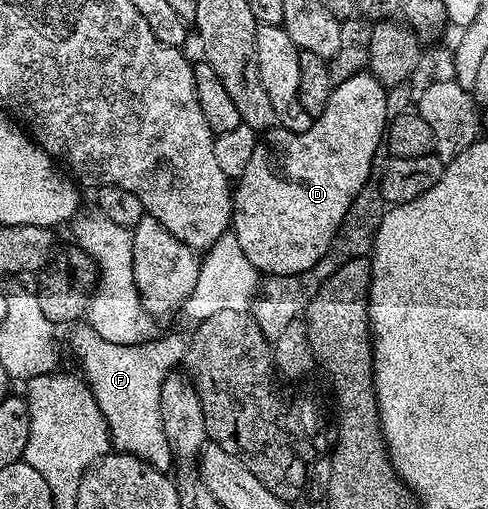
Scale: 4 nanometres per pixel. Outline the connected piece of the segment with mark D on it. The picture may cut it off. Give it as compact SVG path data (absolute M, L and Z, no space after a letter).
M371 74L347 78L347 82L334 87L327 110L314 119L306 132L289 132L278 126L258 139L255 154L251 154L251 162L247 162L247 170L243 170L235 184L231 225L231 231L239 238L239 247L258 273L270 276L299 274L323 258L352 200L370 183L373 155L377 147L382 147L389 120L386 91L385 85Z

